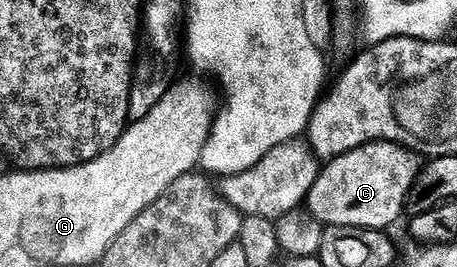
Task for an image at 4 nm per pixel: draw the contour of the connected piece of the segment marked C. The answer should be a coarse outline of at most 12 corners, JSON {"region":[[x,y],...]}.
{"region":[[391,140],[319,171],[319,225],[389,229],[424,167]]}

